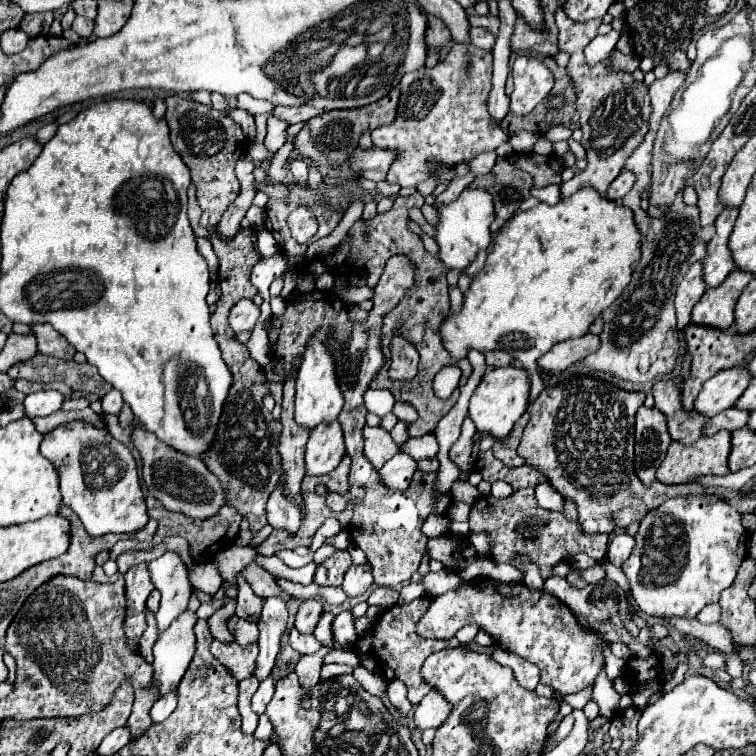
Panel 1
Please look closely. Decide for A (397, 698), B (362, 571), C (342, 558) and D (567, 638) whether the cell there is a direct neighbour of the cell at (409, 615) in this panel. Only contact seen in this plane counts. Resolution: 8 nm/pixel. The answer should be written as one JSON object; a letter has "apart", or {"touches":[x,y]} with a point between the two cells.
{"A":{"touches":[405,686]},"B":"apart","C":"apart","D":{"touches":[424,636]}}

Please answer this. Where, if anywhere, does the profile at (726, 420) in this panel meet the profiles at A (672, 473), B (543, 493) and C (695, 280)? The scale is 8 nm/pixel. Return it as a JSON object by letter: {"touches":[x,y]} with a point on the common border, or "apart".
{"A":{"touches":[717,432]},"B":"apart","C":"apart"}

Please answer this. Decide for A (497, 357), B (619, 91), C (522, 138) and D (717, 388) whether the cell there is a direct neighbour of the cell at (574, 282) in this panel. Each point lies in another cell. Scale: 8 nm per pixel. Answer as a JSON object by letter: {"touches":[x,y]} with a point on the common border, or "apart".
{"A":{"touches":[501,350]},"B":{"touches":[586,186]},"C":"apart","D":"apart"}

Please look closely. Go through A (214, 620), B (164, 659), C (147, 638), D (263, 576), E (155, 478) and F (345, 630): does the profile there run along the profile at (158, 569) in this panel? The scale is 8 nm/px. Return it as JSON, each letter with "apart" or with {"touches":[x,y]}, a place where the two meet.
{"A":"apart","B":{"touches":[173,621]},"C":{"touches":[155,624]},"D":"apart","E":"apart","F":"apart"}

